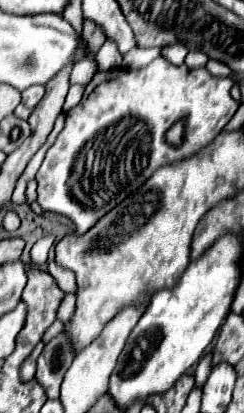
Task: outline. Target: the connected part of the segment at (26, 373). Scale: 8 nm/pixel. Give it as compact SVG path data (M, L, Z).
M39 342L39 344L33 348L33 352L29 354L29 360L25 360L25 364L21 364L21 378L23 378L25 382L33 380L33 376L35 376L35 360L37 360L37 356L41 354L41 350L43 350L43 342Z

